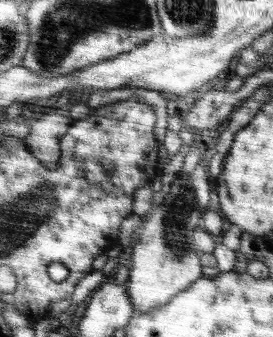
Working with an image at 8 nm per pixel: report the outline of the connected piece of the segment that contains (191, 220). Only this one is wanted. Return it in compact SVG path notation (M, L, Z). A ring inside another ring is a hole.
M199 159L197 168L189 174L182 173L172 183L163 203L144 218L141 239L132 249L129 281L126 283L134 315L143 315L167 305L172 297L203 276L193 233L201 226L203 213L208 209L211 191L208 178L207 168Z

